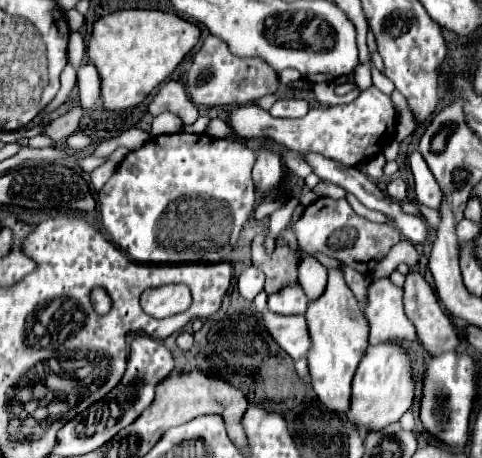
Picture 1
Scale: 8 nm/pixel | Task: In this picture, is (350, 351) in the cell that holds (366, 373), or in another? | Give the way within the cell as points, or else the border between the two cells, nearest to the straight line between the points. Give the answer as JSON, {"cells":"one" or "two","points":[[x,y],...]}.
{"cells":"two","points":[[345,416],[350,408],[351,384],[356,374],[356,369],[359,367],[360,361],[366,356],[369,345]]}

